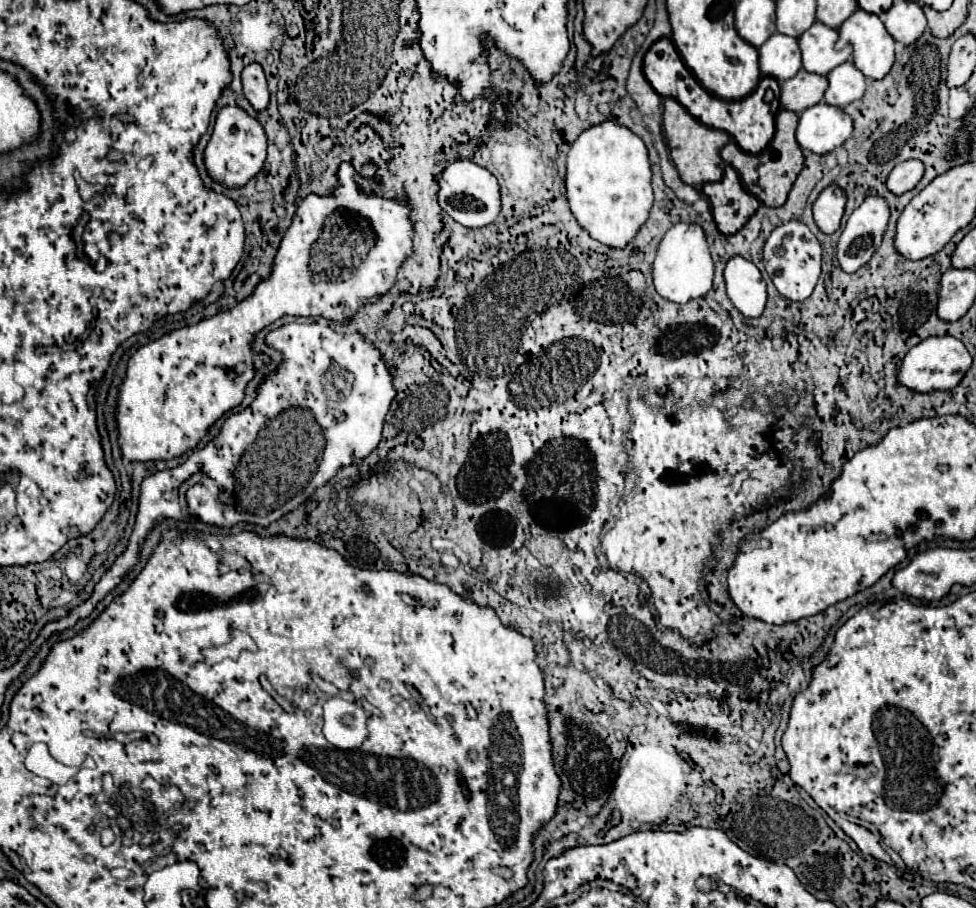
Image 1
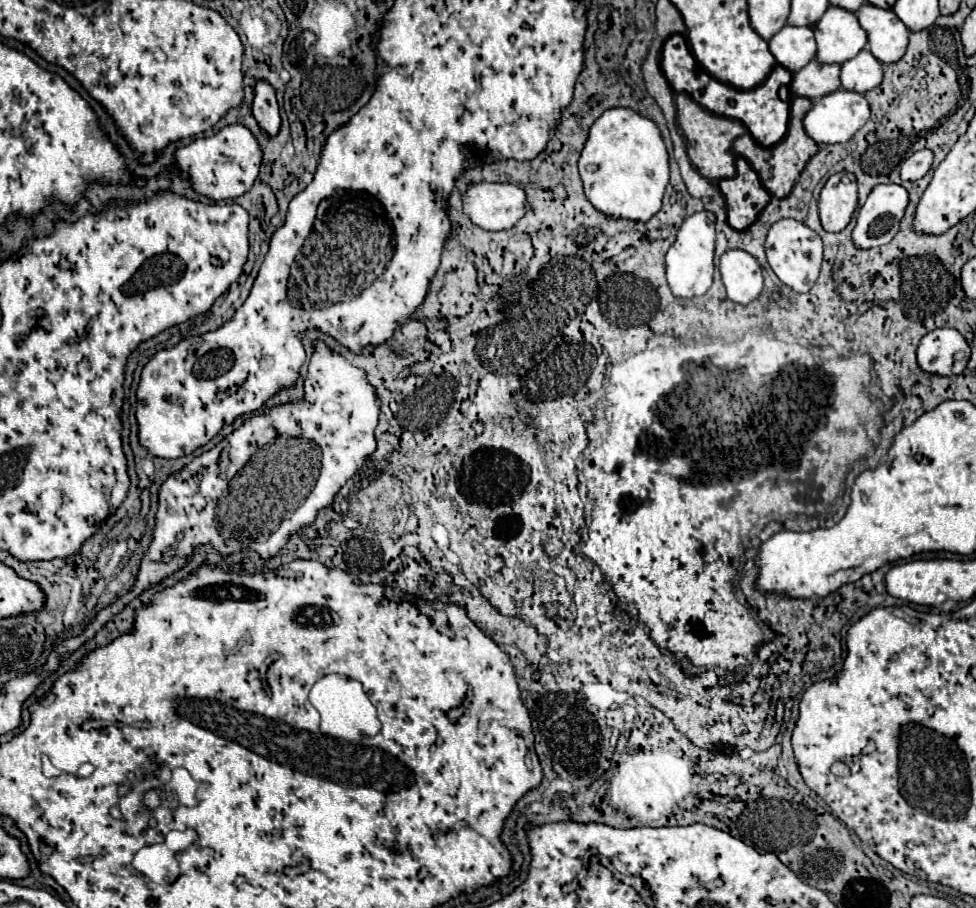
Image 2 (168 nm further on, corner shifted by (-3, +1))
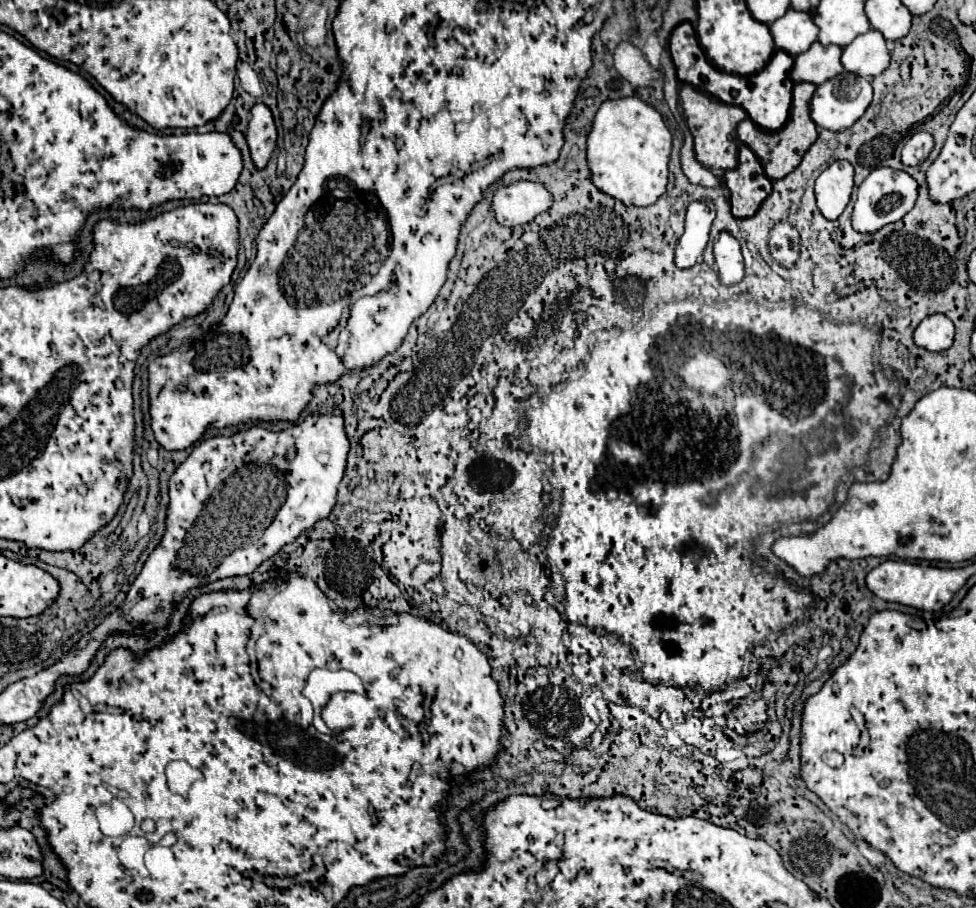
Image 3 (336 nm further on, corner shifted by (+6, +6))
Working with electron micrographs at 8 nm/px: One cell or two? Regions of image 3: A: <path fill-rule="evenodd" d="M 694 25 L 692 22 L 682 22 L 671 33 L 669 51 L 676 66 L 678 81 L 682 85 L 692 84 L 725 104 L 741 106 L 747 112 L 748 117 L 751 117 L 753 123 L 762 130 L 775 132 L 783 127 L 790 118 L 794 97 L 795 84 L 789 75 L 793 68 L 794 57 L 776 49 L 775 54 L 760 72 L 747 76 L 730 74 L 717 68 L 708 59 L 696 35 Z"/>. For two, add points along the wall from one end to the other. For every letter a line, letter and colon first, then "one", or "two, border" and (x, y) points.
A: one

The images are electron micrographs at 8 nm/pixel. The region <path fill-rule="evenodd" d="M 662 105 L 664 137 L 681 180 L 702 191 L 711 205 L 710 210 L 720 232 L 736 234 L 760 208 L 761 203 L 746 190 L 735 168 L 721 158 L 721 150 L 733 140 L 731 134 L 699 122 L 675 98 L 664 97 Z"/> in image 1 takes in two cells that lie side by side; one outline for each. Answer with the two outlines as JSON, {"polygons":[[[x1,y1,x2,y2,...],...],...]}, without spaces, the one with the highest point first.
{"polygons":[[[664,97,662,105,664,137,681,180,700,190,705,184,721,180,728,165,726,160,721,158,721,150,733,140,731,134,699,122,675,98]],[[727,165,723,178,703,185,703,196,711,205,710,210,717,229,726,235,736,234,760,208,760,201,746,190,739,173]]]}

